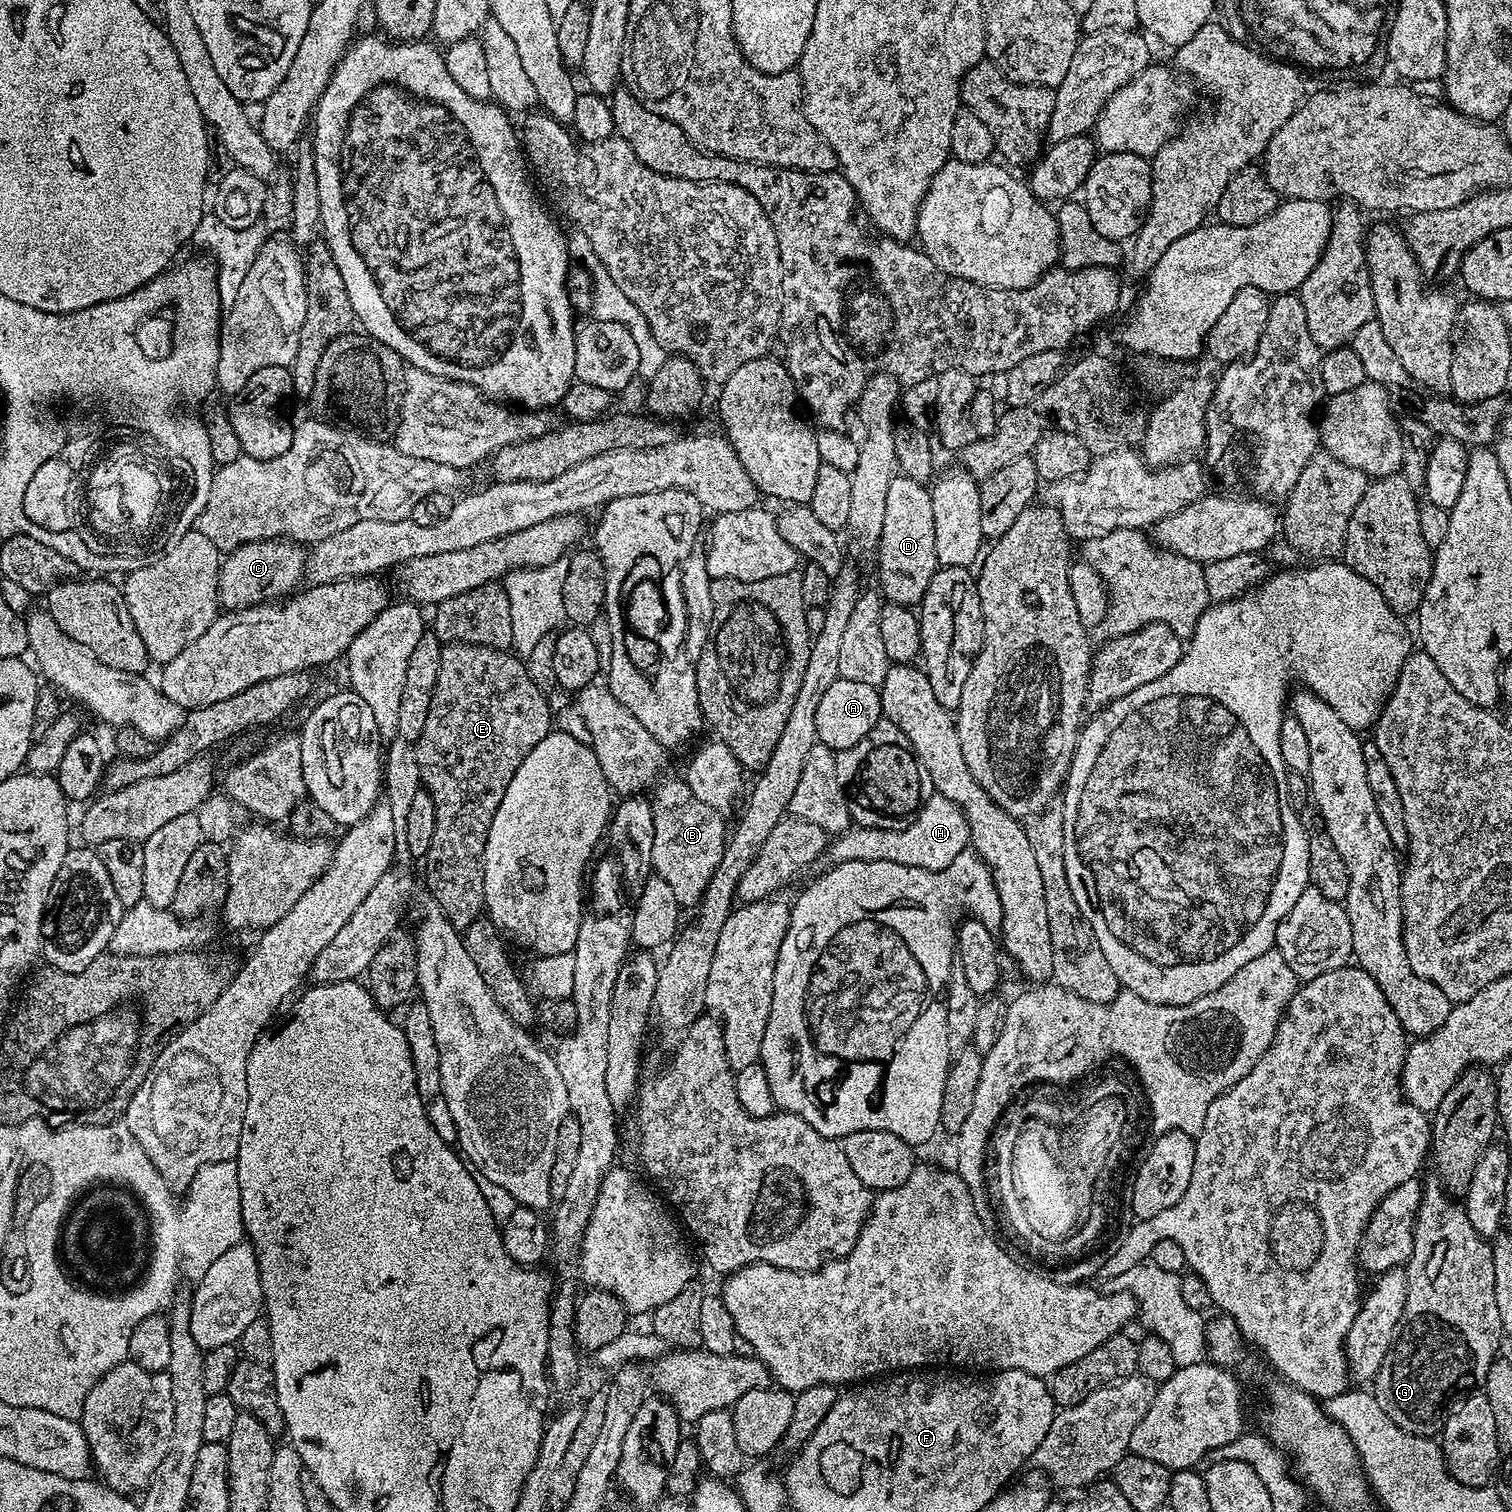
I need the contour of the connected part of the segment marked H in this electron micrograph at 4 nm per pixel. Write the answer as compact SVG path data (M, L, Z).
M939 794L921 803L920 811L902 830L878 830L853 826L847 832L839 833L826 848L829 865L842 862L898 862L898 866L914 866L930 874L943 874L969 847L968 823L960 805Z

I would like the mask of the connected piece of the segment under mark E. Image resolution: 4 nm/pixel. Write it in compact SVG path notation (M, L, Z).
M444 644L442 647L442 658L438 662L438 682L434 682L434 694L430 698L430 714L426 714L426 726L422 729L422 734L415 740L414 747L417 754L418 769L421 770L421 782L423 791L434 798L434 810L438 814L438 819L434 825L434 842L430 842L430 850L422 857L424 864L424 884L432 891L432 896L436 899L435 907L442 915L452 923L457 930L465 930L472 922L482 916L485 911L484 906L484 847L486 838L490 830L490 822L502 802L502 794L506 794L506 786L514 778L518 766L546 738L548 733L553 731L552 708L548 705L549 697L538 686L534 686L534 678L526 670L524 660L519 655L502 648L490 648L487 644Z

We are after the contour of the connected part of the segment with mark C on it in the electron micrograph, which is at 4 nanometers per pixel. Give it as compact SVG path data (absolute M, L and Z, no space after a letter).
M287 538L252 541L223 557L220 565L220 602L228 610L276 602L293 595L305 583L304 576L306 580L305 545Z

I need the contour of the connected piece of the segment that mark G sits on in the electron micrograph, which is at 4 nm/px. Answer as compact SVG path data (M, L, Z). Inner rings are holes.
M1425 1183L1423 1190L1424 1196L1420 1200L1416 1224L1412 1227L1412 1253L1408 1261L1406 1261L1408 1274L1406 1306L1402 1310L1400 1326L1396 1329L1396 1339L1393 1340L1386 1358L1382 1358L1382 1366L1378 1370L1374 1381L1374 1391L1378 1398L1378 1406L1382 1406L1382 1410L1386 1410L1390 1422L1402 1426L1402 1430L1406 1430L1415 1436L1432 1438L1444 1428L1446 1418L1457 1406L1457 1398L1463 1397L1465 1394L1475 1393L1483 1385L1492 1361L1497 1359L1499 1352L1496 1351L1500 1348L1500 1336L1502 1337L1504 1327L1502 1326L1502 1318L1498 1314L1498 1302L1494 1302L1494 1258L1492 1257L1491 1243L1485 1237L1480 1236L1478 1230L1474 1230L1474 1226L1470 1226L1470 1218L1466 1218L1463 1203L1454 1202L1453 1197L1445 1192L1439 1183Z

